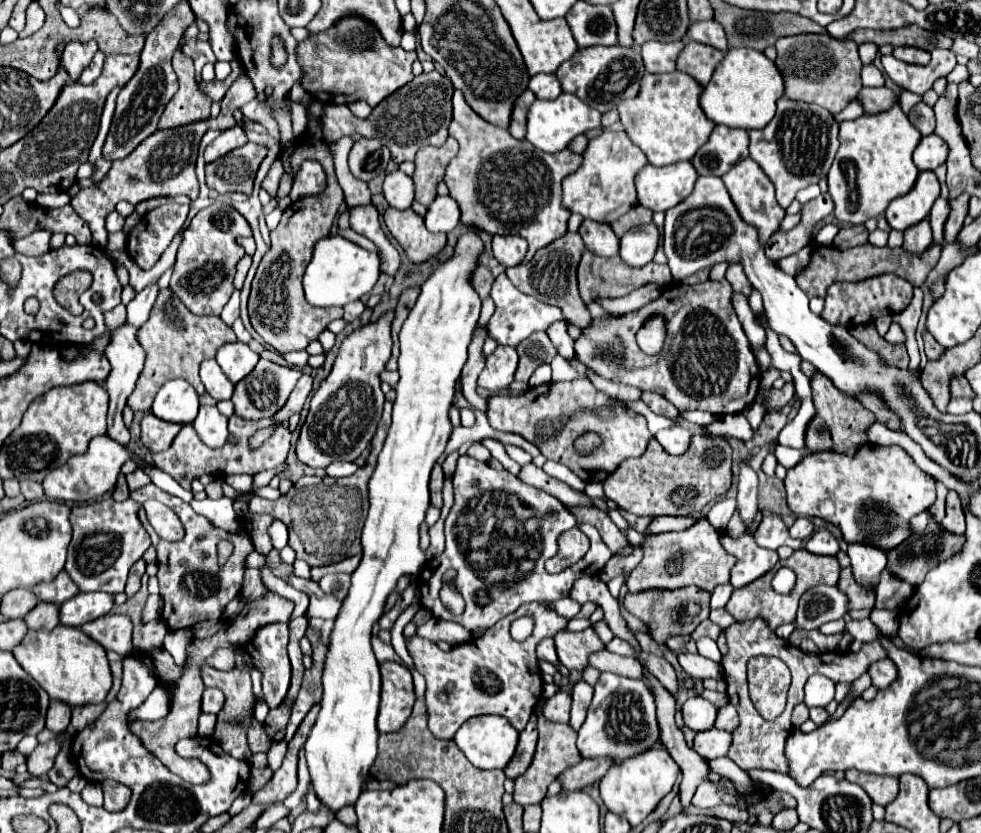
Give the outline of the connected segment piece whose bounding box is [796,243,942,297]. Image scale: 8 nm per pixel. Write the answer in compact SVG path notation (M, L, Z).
M870 243L852 247L846 251L816 245L812 249L808 267L796 277L796 283L808 297L826 297L826 291L834 281L864 281L864 279L876 277L880 273L896 273L898 277L920 287L920 285L924 285L928 273L936 267L936 263L940 259L940 251L942 249L936 243L932 243L922 255L908 255L908 251L904 251L902 247L890 249L890 247L874 247Z

